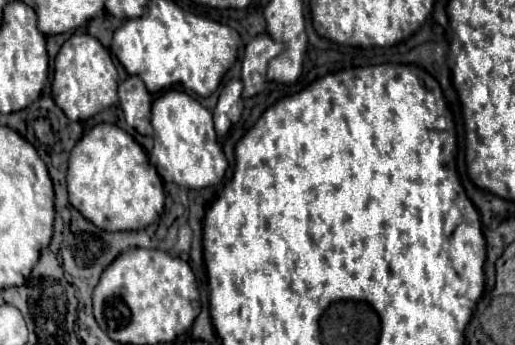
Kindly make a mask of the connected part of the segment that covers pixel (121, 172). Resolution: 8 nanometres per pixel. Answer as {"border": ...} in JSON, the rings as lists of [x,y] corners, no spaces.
{"border":[[[100,123],[92,127],[70,153],[70,167],[66,175],[68,195],[74,209],[78,209],[88,221],[106,231],[128,231],[128,229],[144,229],[150,223],[158,221],[164,209],[164,187],[162,179],[156,173],[156,167],[148,161],[146,151],[136,143],[132,135],[128,135],[122,127],[112,123]]]}

